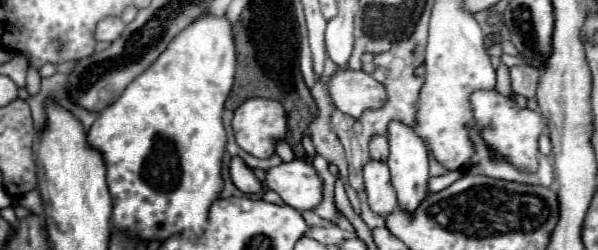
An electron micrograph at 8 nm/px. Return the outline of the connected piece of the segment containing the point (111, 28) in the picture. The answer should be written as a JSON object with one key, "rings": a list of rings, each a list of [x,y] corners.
{"rings":[[[108,16],[102,22],[98,22],[96,26],[96,40],[104,40],[104,42],[114,42],[122,30],[124,30],[124,22],[118,16]]]}

